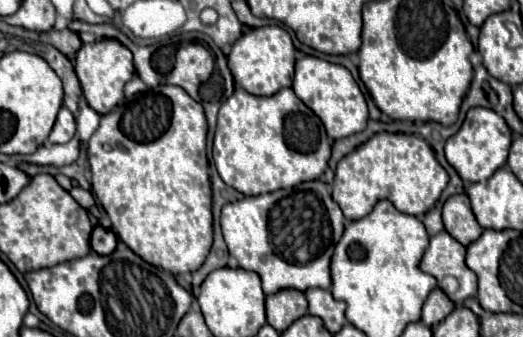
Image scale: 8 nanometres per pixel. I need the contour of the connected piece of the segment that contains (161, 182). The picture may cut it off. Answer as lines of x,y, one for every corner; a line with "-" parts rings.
160,84
132,98
124,98
112,112
104,114
88,142
92,190
110,216
114,232
140,258
148,260
148,264
174,274
200,268
212,246
212,188
208,178
206,136
208,122
202,104
192,100
180,86

